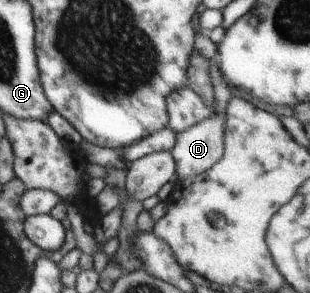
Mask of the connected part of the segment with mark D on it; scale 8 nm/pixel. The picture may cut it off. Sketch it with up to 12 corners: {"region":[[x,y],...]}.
{"region":[[216,57],[208,74],[216,114],[176,134],[171,150],[182,179],[208,171],[224,153],[234,96]]}

